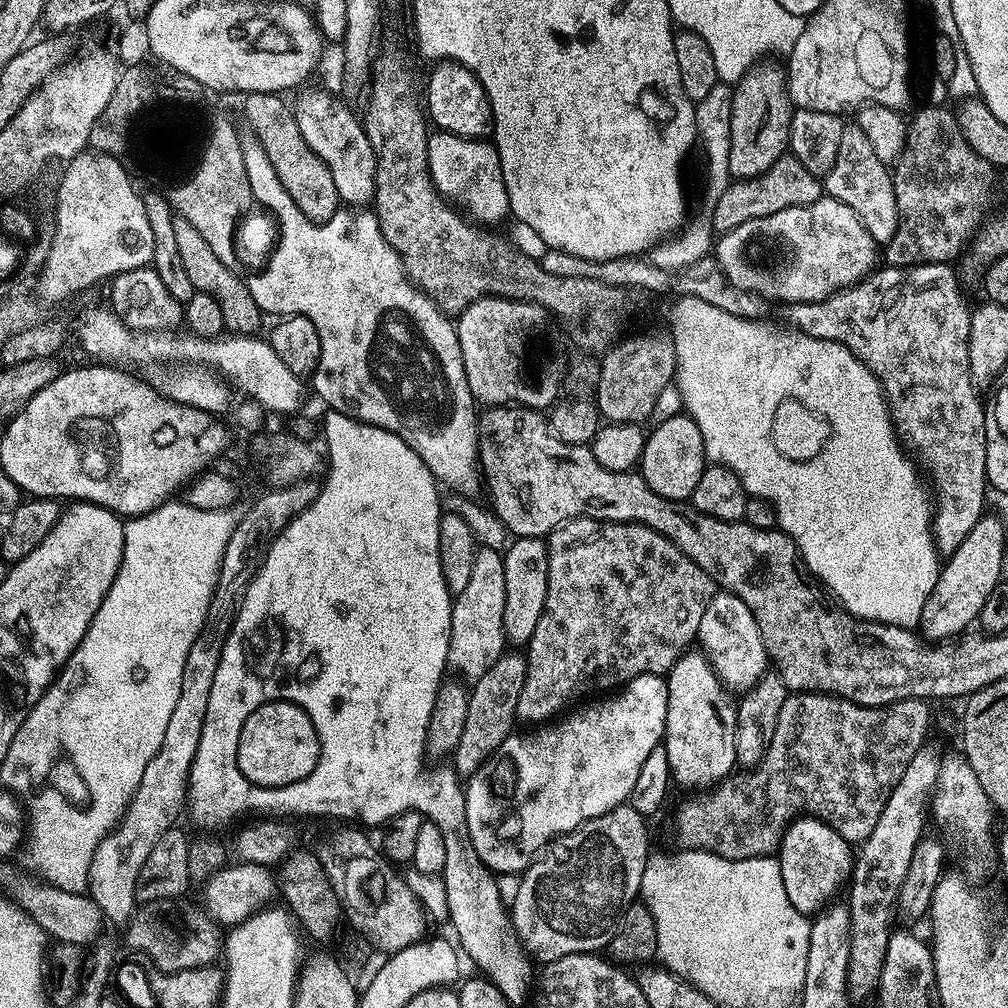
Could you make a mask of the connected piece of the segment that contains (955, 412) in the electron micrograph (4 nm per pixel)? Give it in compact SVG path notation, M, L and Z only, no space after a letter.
M920 264L917 268L884 266L860 283L825 300L793 304L787 309L793 329L801 328L804 331L801 333L813 340L838 342L872 373L873 380L879 382L882 400L888 407L890 424L896 429L899 443L909 453L913 452L915 463L924 467L923 475L926 480L928 475L932 483L930 496L934 507L930 512L930 539L944 558L962 546L966 534L974 530L974 522L985 515L984 491L990 488L986 474L986 408L976 397L978 388L970 374L968 335L972 314L950 269L948 264Z

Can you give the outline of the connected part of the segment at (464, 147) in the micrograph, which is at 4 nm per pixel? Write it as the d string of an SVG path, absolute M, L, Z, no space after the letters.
M433 131L428 138L428 174L444 200L451 202L457 209L465 208L477 220L475 221L477 225L496 224L503 216L509 215L508 195L506 186L502 182L502 166L496 153L495 143L487 139L467 140L449 132Z

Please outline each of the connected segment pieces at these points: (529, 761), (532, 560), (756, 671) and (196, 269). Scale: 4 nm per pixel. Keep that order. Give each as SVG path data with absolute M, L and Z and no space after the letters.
M639 676L629 680L615 694L608 694L605 700L600 700L597 704L589 706L585 712L576 712L573 716L565 715L555 722L545 723L543 726L533 727L531 730L524 730L519 734L513 734L506 737L498 745L495 752L484 761L482 766L474 775L467 777L463 785L464 801L466 802L466 814L464 818L464 827L466 835L471 843L473 851L484 864L484 867L493 873L523 873L524 869L536 859L541 848L550 840L558 836L564 836L567 832L573 832L579 824L585 824L588 820L598 818L610 810L614 810L620 804L625 803L631 797L635 782L642 770L644 761L650 750L662 743L664 738L664 727L666 726L666 702L668 701L668 682L664 676Z
M521 536L513 539L503 549L502 555L506 580L506 604L502 610L504 639L509 645L524 646L527 645L530 634L534 634L534 626L542 616L542 606L546 600L548 545L539 536Z
M723 590L717 591L713 595L711 602L706 606L706 614L702 614L698 648L708 659L708 665L720 679L721 685L727 691L729 688L730 691L736 692L735 694L743 694L753 688L770 664L768 651L762 642L762 630L758 630L758 622L754 622L754 614L750 614L750 606L746 606L746 602L742 602L742 598Z
M173 215L173 230L179 257L182 258L183 269L186 270L187 277L193 282L195 291L205 292L216 299L219 309L222 310L225 329L232 334L259 333L262 313L260 307L254 302L247 283L243 279L239 280L233 269L218 262L210 246L203 241L202 234L198 234L198 230L194 230L194 226L190 226L190 222L186 222L184 216Z

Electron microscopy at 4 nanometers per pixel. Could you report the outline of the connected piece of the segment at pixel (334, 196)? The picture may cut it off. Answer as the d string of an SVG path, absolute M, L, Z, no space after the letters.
M249 92L243 97L244 116L252 127L251 135L266 152L270 166L274 166L278 182L282 182L286 194L294 198L294 206L298 206L306 218L316 224L324 224L341 207L340 195L326 162L306 146L306 138L302 138L302 130L298 130L293 105L284 99L283 95L274 92Z

